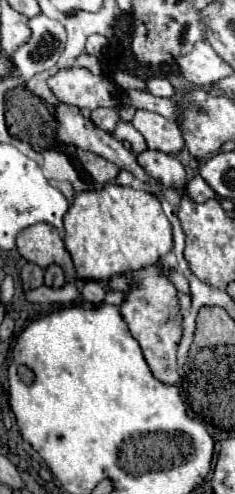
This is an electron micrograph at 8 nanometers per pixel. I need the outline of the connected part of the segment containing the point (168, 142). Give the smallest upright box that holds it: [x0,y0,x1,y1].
[132,111,184,155]

